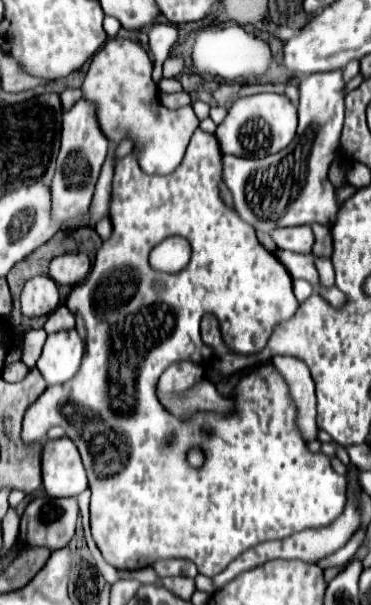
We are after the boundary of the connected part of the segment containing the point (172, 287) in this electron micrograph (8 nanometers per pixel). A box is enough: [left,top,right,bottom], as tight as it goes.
[21,130,347,578]

